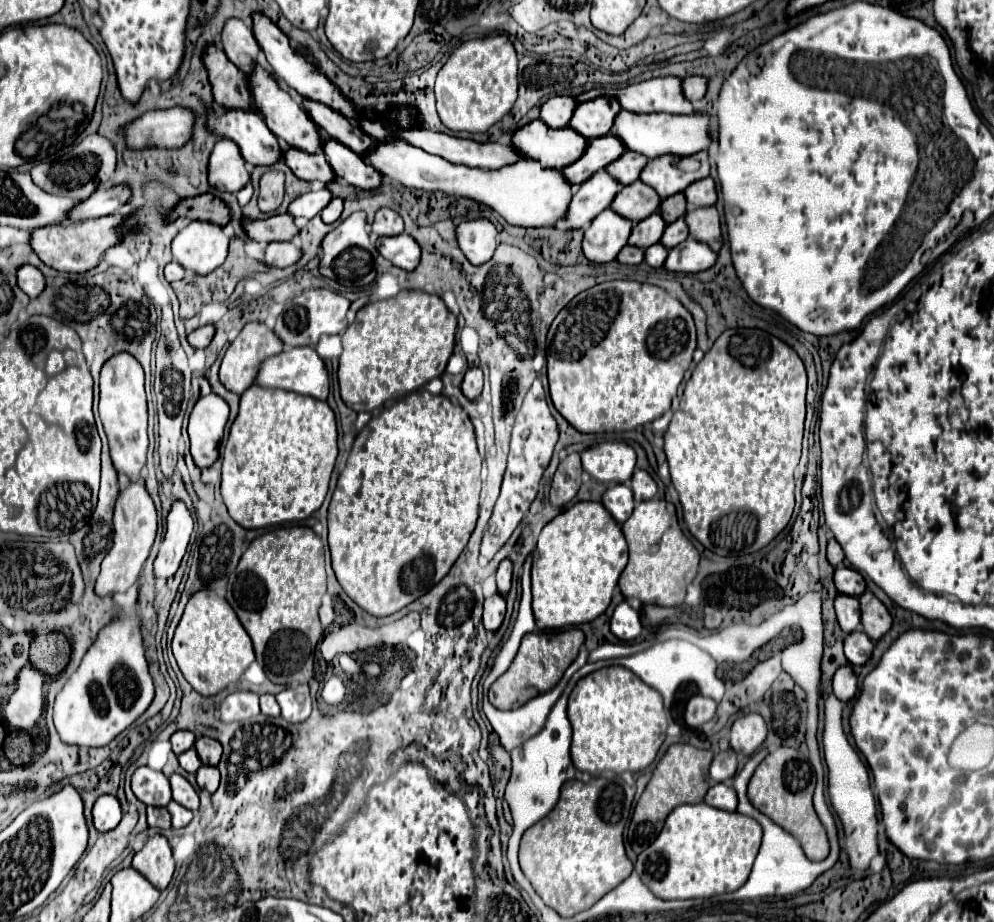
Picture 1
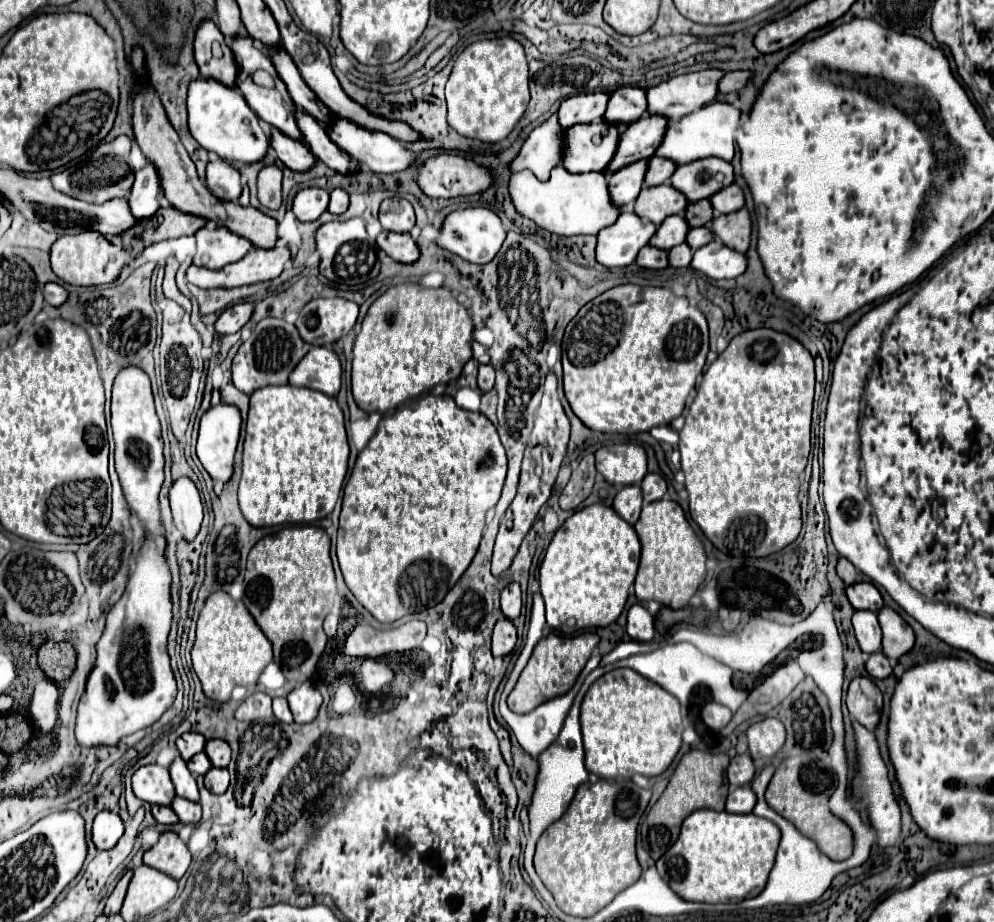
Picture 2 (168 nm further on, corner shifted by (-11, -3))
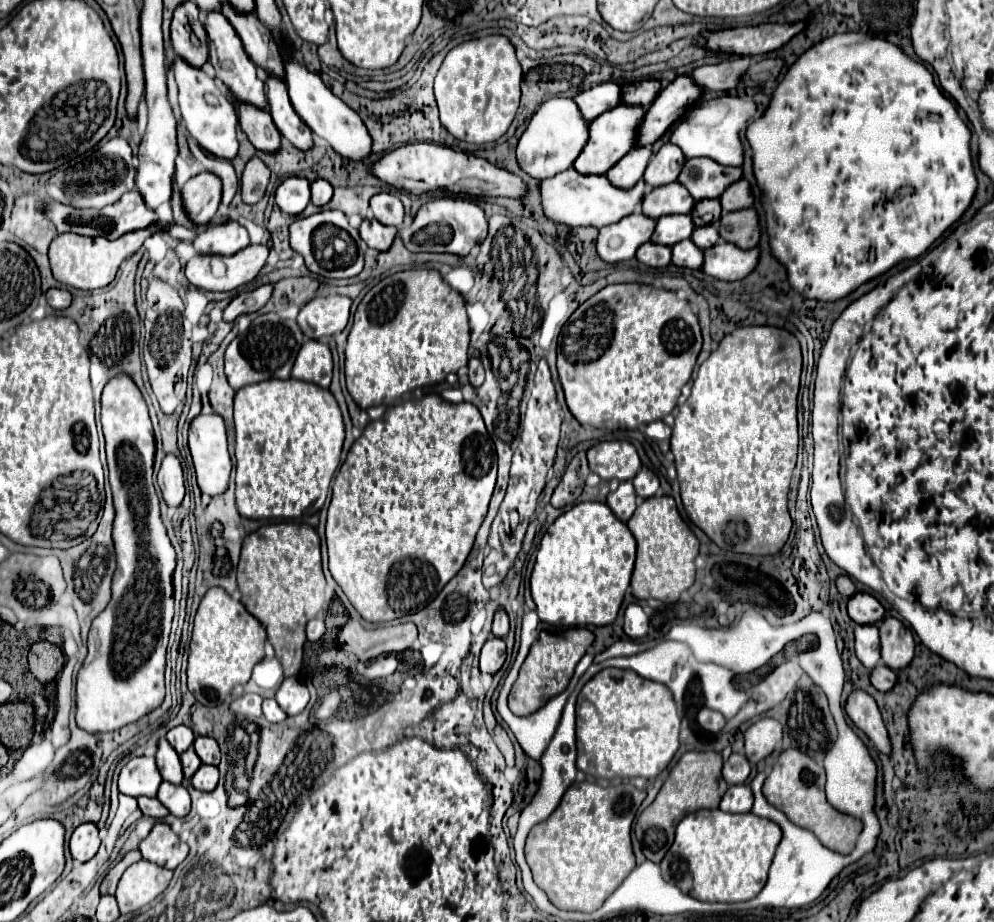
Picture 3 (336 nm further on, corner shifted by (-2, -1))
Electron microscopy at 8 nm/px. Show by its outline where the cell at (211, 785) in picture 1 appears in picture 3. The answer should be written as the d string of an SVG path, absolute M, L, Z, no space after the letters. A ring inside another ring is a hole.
M202 764L198 768L198 772L192 776L192 786L196 790L206 790L206 792L212 792L218 784L218 768L216 766L206 766Z

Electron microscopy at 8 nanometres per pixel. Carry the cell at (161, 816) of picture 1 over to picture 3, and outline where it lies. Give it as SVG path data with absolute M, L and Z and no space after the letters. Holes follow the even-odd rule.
M138 796L138 808L142 810L144 816L152 816L152 818L166 818L168 816L168 810L156 798Z

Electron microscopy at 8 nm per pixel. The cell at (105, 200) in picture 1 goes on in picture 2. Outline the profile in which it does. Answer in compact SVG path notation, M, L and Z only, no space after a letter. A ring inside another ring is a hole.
M147 162L147 166L135 174L135 182L127 198L131 214L135 214L135 218L151 218L151 214L155 214L159 208L157 200L159 192L161 192L159 176L153 164Z

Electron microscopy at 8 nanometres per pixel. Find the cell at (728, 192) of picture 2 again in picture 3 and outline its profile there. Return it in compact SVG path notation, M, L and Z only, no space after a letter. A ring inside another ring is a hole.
M742 178L738 182L734 182L732 186L726 188L726 192L720 196L720 204L724 208L724 212L734 212L734 210L742 210L742 208L750 208L754 204L754 198L750 194L750 184Z

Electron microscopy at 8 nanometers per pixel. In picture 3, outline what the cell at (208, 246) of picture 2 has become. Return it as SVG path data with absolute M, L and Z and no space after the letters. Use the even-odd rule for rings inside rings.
M234 220L216 226L206 226L194 240L194 246L200 254L222 254L222 256L232 256L238 250L246 248L248 244L250 238L246 228Z

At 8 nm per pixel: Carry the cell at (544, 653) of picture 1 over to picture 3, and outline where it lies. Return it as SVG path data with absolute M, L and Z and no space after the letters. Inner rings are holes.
M554 628L554 630L542 630L538 642L530 648L528 658L524 660L520 668L520 676L516 684L512 686L508 704L510 710L518 716L528 716L542 708L552 696L566 690L576 664L586 654L588 646L594 642L594 634L588 628Z

